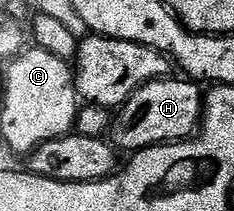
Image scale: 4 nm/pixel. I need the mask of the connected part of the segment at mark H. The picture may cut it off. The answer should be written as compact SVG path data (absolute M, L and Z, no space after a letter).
M165 78L142 86L133 96L121 104L110 124L110 140L117 149L125 148L128 154L141 148L152 148L155 144L174 144L178 140L189 139L199 129L200 117L204 115L205 93L200 92L201 85L187 78Z

